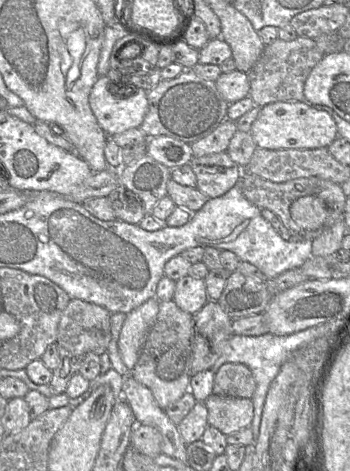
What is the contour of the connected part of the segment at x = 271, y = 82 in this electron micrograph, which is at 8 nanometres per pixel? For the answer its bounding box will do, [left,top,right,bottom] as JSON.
[247,36,323,108]

